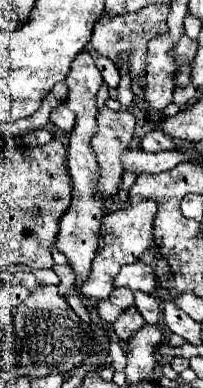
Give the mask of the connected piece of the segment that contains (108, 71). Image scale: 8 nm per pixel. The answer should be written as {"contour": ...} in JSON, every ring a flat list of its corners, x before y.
{"contour":[[86,45,84,51,92,53,92,57,94,57,94,61,96,61,96,67,98,67,100,73,102,73,102,79,108,83,110,89,116,89,116,87,118,87,118,81,120,81,120,73,116,71,116,65,112,65,112,61,108,61,108,59,104,59,104,57,98,57,96,51,94,51,90,45]]}

